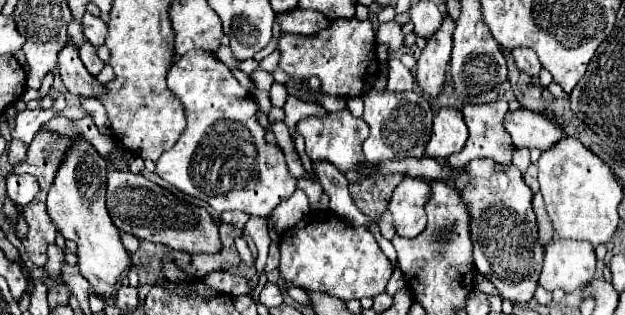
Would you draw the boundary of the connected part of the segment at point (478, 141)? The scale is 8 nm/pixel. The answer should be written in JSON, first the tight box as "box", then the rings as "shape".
{"box":[446,100,512,170],"shape":[[[498,100],[496,104],[466,104],[462,108],[464,114],[464,122],[470,130],[468,142],[464,144],[464,148],[458,154],[452,154],[450,158],[446,158],[446,166],[450,166],[452,170],[462,170],[466,168],[474,158],[492,158],[496,164],[504,164],[510,166],[512,164],[512,138],[508,136],[506,128],[504,128],[504,114],[508,112],[508,102],[506,100]]]}

